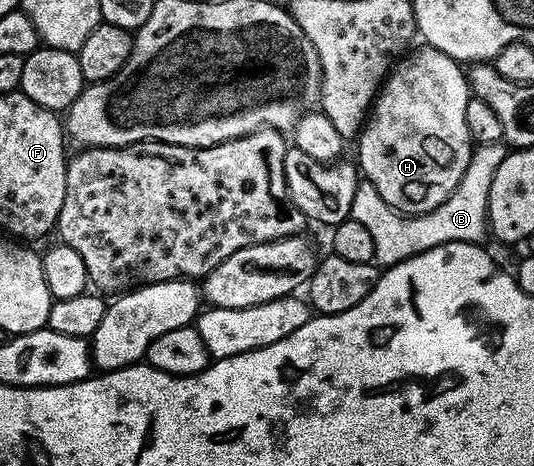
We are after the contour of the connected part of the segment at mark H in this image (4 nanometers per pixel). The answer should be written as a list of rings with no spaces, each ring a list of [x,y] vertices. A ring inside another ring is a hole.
[[[430,46],[408,51],[387,74],[375,103],[357,137],[359,143],[358,167],[362,175],[374,186],[377,194],[385,198],[390,208],[404,214],[419,216],[433,210],[453,194],[457,182],[465,174],[473,159],[473,141],[469,126],[465,126],[465,106],[469,99],[469,80],[461,69],[460,61],[449,58],[441,50]]]

